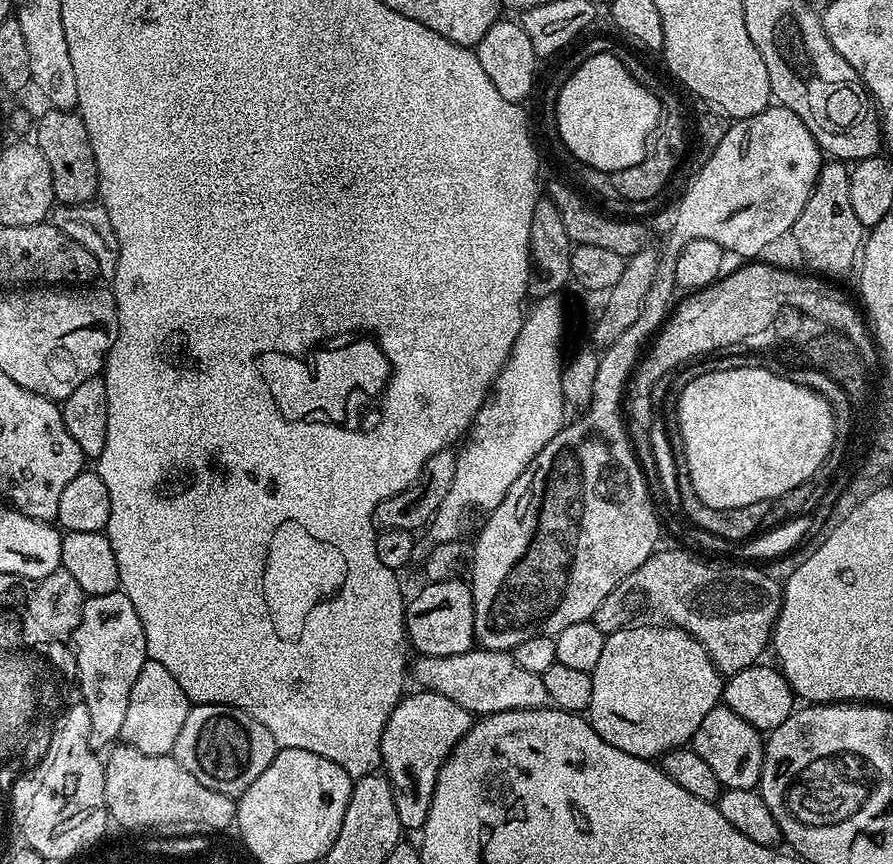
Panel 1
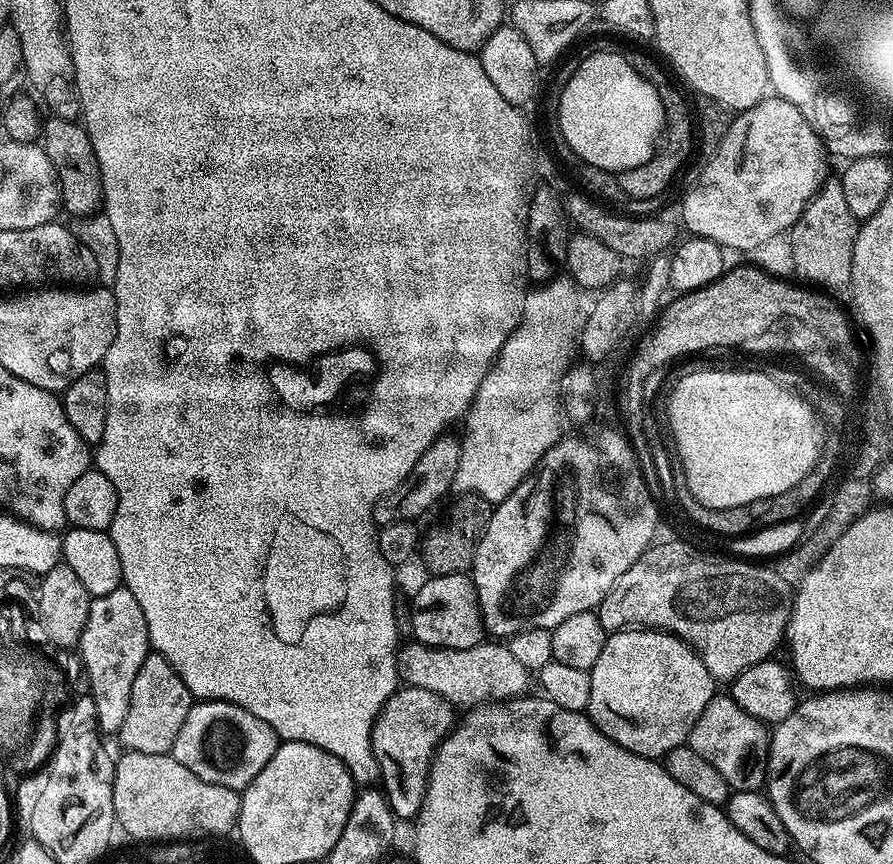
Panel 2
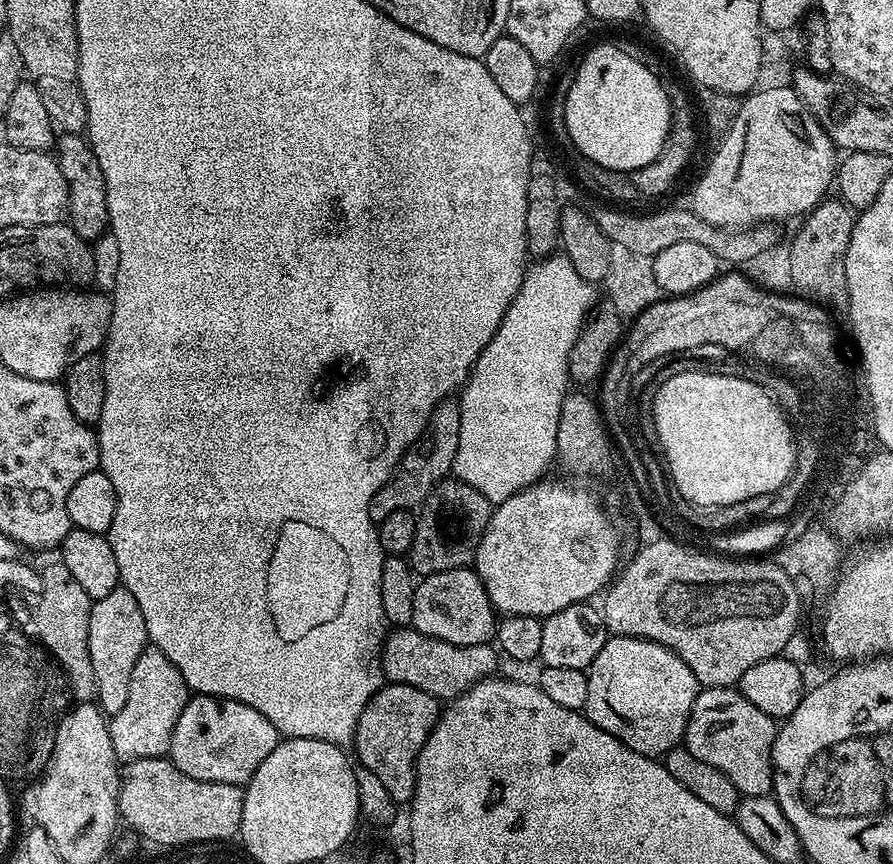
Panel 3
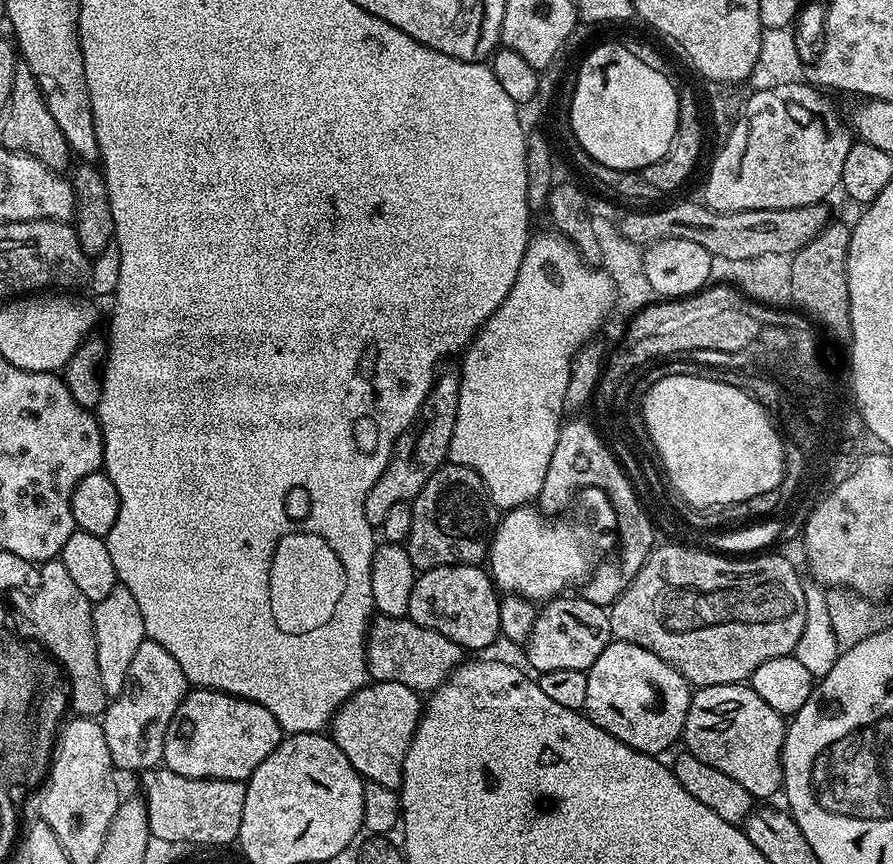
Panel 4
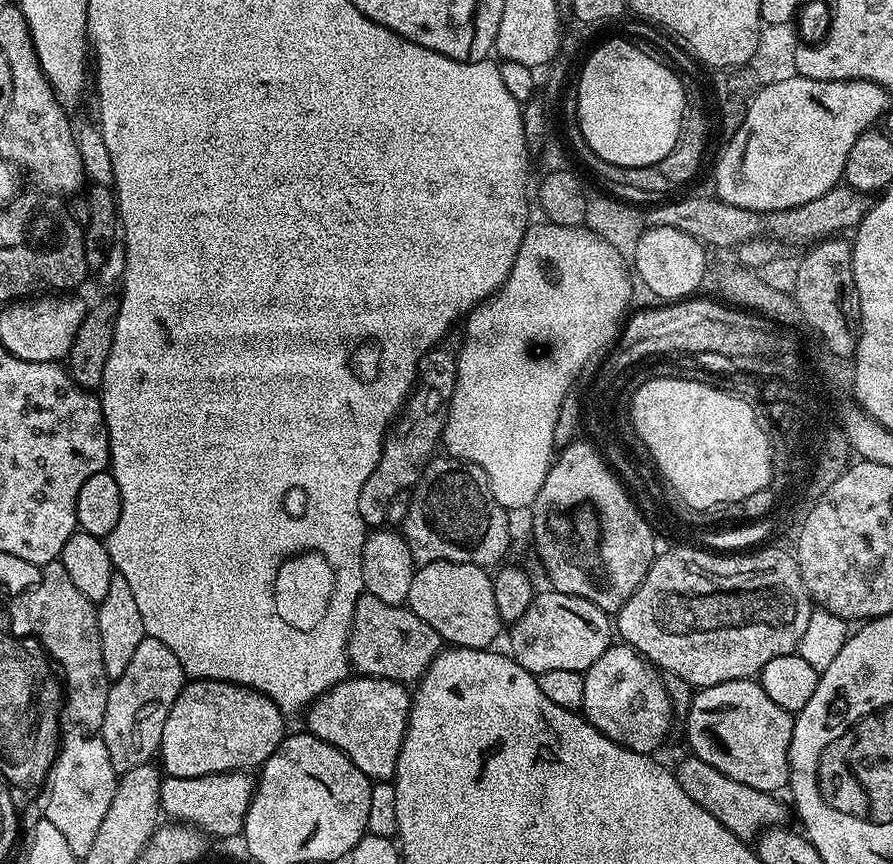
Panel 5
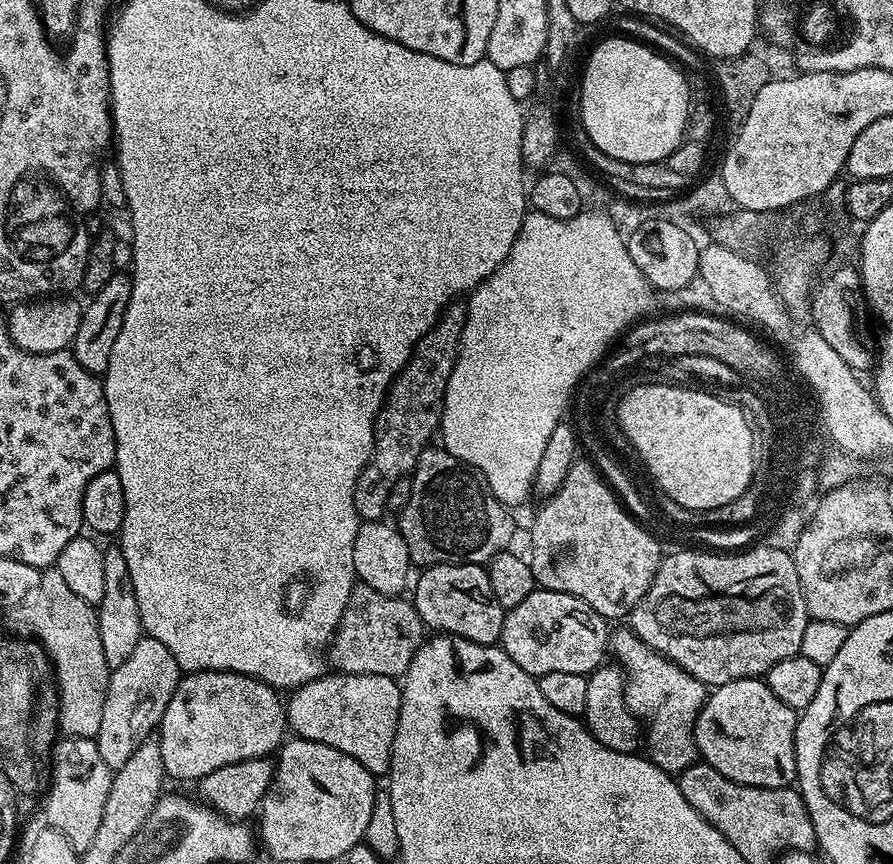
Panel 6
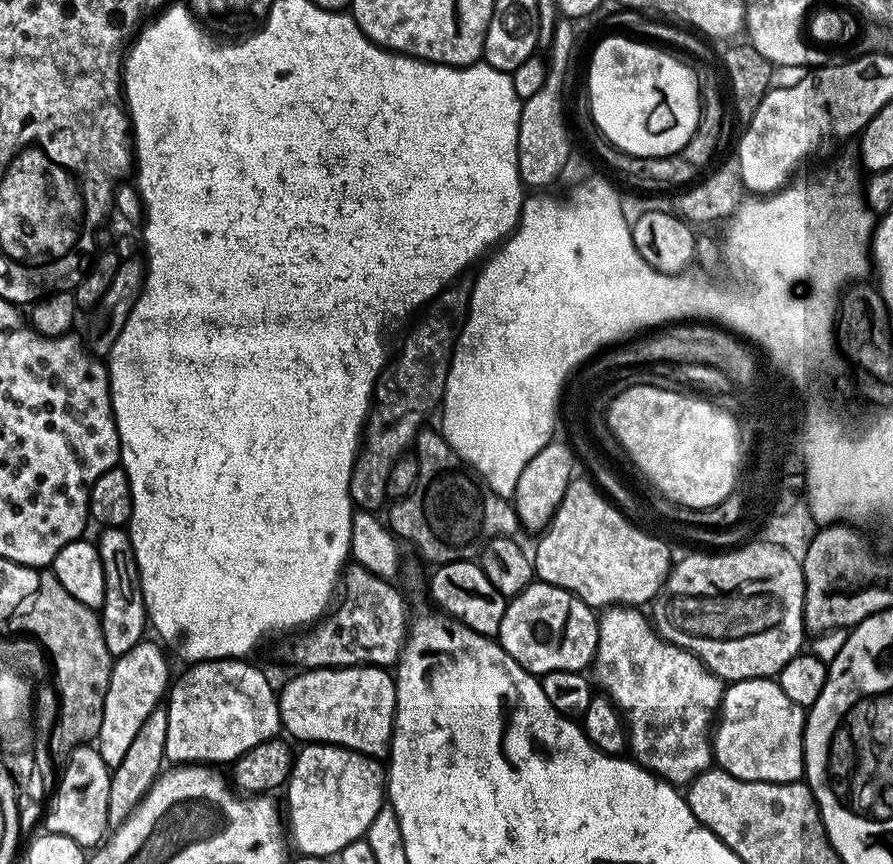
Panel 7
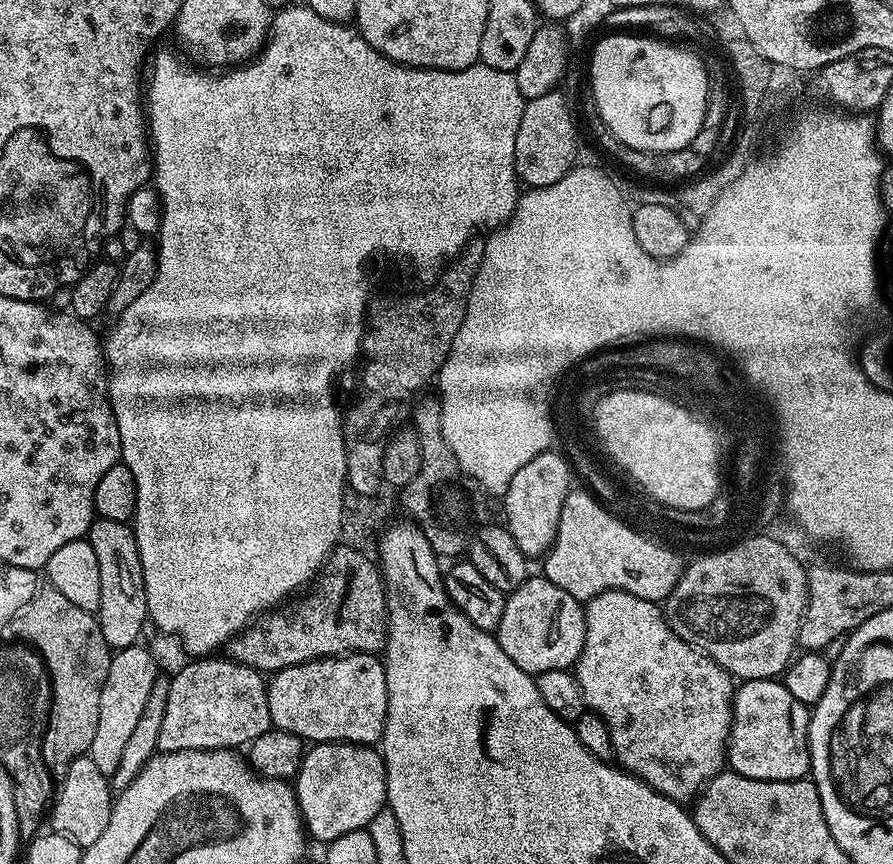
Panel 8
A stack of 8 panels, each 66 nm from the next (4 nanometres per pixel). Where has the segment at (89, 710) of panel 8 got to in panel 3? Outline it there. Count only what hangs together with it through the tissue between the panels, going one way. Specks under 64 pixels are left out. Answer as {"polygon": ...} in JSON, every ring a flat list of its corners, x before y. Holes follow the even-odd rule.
{"polygon":[[63,562,55,563,46,565,40,572,40,591,35,597,36,609,32,612,32,624,36,627,34,636,62,669,71,699,92,702,96,700,96,679,94,665,90,662,88,627,94,601,78,582,74,582,74,574,66,570]]}

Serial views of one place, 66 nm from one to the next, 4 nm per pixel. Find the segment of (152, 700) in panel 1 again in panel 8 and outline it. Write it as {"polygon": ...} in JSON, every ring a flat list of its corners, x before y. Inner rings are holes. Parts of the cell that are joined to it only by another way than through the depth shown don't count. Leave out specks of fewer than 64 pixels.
{"polygon":[[141,646,121,648,112,652,110,670,106,674,106,682,102,686,100,705,98,706,98,730,94,734,90,753,94,766,102,770,102,774,112,778,122,761,122,753,129,741,130,734,142,715,150,688,158,677,156,660]]}

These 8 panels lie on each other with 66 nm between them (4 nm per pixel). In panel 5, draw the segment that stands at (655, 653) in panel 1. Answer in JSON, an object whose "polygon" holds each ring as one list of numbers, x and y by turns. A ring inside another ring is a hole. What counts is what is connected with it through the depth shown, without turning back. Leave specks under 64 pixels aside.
{"polygon":[[609,645,598,662,584,673,584,719,623,748,644,755,655,753,672,722,672,702,657,675,657,669,628,645]]}

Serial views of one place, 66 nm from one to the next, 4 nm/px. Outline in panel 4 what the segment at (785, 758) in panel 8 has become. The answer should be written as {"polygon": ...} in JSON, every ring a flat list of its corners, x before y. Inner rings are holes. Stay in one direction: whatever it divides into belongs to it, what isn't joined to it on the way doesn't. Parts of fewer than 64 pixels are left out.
{"polygon":[[747,683,706,686,691,693,682,744,687,751,702,758,706,766,722,770,722,774,734,778,738,786,746,786,754,798,760,798,781,791,784,771,780,755,785,731,785,717,758,698]]}

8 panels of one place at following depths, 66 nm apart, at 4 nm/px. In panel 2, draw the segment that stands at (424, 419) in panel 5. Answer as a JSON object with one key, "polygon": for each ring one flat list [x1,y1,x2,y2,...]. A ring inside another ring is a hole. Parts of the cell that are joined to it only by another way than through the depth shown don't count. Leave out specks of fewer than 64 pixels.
{"polygon":[[450,434,436,437,436,441,418,458,412,467,410,479,398,485,393,492,380,497,372,506,372,522,377,526,402,522,403,520,419,521,423,512,428,512,448,491,453,491,458,474,460,457,460,440]]}

